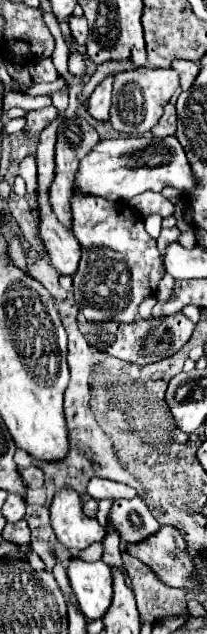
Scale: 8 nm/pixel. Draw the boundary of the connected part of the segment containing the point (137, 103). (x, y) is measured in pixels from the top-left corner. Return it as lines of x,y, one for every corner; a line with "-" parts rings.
136,68
116,74
114,98
110,108
110,122
124,134
146,134
162,116
162,106
172,98
178,88
178,72
174,68

